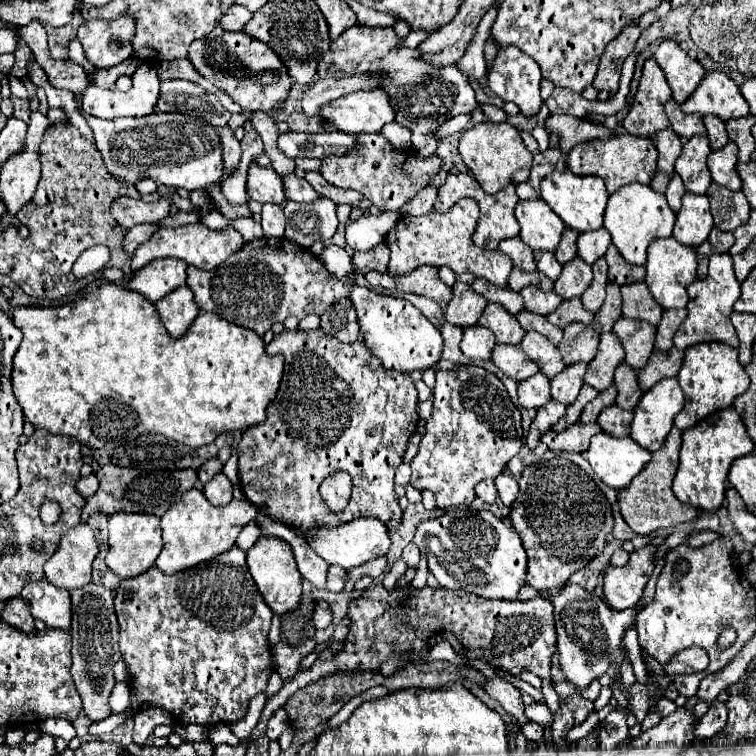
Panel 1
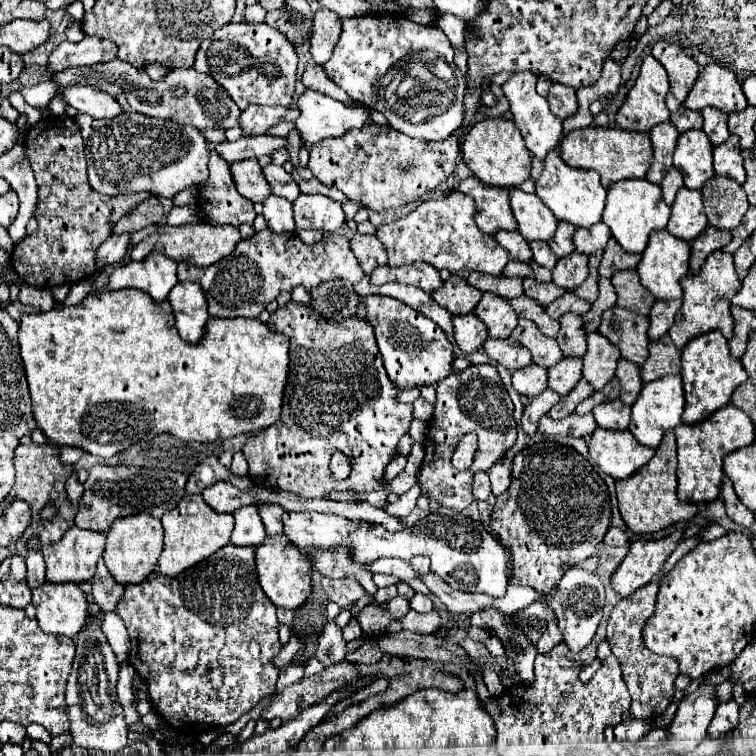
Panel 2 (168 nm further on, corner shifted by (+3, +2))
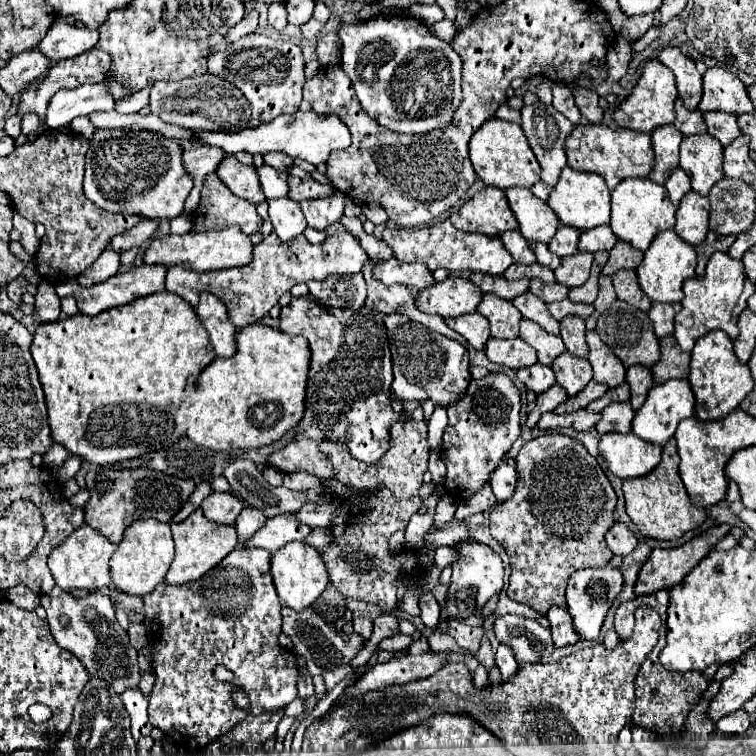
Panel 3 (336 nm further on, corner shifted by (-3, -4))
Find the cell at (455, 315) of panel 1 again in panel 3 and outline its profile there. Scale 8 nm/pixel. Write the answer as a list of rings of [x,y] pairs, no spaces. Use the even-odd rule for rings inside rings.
[[[449,277],[443,283],[435,283],[419,293],[419,307],[425,313],[435,313],[441,317],[459,317],[465,313],[475,313],[481,303],[481,289],[461,277]]]

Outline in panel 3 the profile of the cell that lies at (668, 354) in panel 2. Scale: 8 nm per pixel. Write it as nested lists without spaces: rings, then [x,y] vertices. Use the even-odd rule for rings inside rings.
[[[673,335],[661,339],[661,359],[651,369],[655,385],[669,379],[687,379],[689,375],[689,355],[679,349]]]

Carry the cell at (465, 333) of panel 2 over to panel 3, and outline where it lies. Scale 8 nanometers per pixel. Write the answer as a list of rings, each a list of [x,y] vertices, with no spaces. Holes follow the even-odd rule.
[[[469,313],[463,317],[453,317],[453,319],[445,319],[445,323],[455,329],[459,335],[463,335],[467,339],[467,343],[471,347],[475,347],[477,351],[485,349],[485,343],[489,341],[489,323],[483,315],[479,313]]]

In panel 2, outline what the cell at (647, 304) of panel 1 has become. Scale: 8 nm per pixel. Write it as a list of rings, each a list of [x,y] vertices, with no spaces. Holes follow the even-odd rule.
[[[617,271],[613,277],[611,277],[611,283],[615,287],[615,293],[617,293],[617,303],[625,309],[631,309],[635,313],[641,313],[641,315],[647,315],[655,303],[655,299],[645,291],[645,287],[641,285],[639,281],[639,275],[637,271]]]

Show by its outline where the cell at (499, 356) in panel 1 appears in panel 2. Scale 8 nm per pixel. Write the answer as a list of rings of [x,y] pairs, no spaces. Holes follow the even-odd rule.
[[[505,337],[505,339],[487,339],[483,343],[485,353],[497,361],[499,365],[507,367],[509,371],[515,369],[523,369],[527,365],[531,365],[531,353],[529,349],[521,347],[513,337]]]

